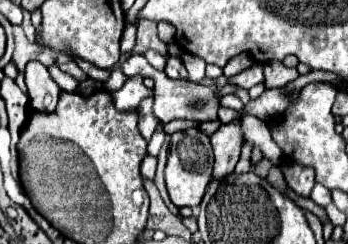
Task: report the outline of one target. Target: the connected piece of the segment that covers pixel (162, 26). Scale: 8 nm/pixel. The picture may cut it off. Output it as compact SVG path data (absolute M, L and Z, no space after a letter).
M168 22L157 24L158 36L166 44L172 42L175 37L175 28Z

